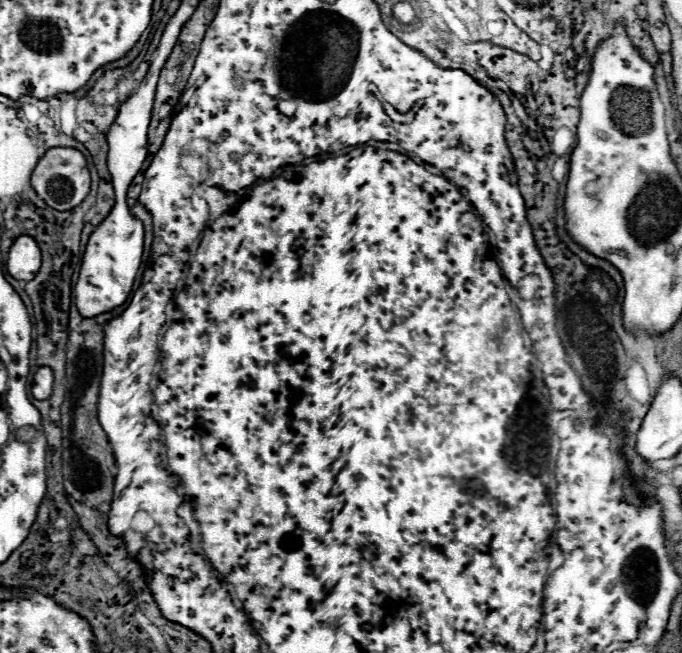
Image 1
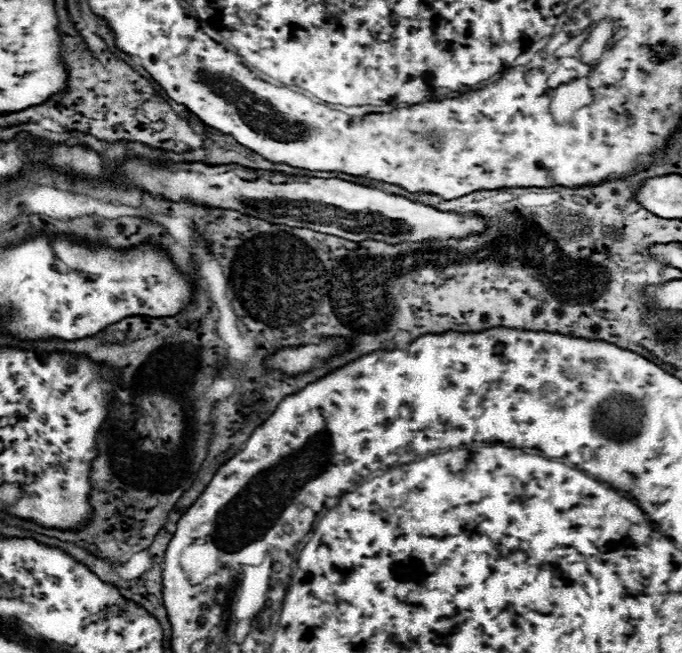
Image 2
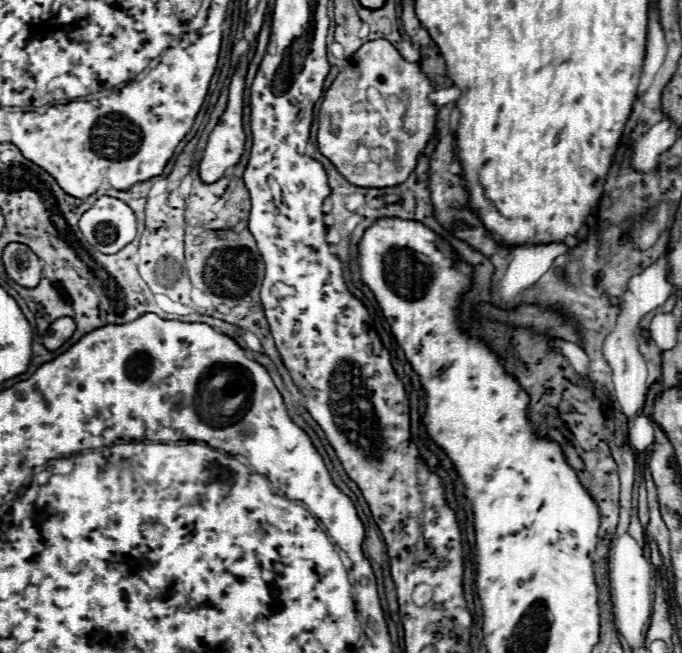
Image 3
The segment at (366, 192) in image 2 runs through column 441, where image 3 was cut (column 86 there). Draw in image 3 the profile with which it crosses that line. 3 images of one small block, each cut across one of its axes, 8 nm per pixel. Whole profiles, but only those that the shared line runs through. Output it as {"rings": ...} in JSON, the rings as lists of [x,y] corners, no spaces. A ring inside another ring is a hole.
{"rings":[[[100,196],[80,218],[86,240],[104,254],[116,254],[136,238],[136,216],[122,200]]]}

